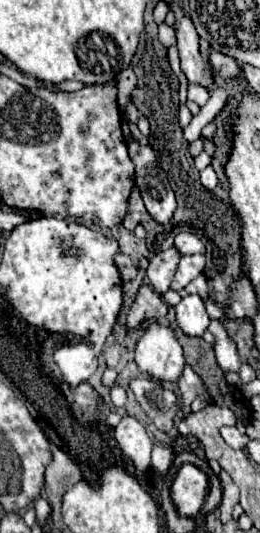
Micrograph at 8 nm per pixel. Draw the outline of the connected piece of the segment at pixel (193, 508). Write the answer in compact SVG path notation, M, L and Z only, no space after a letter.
M191 464L181 466L171 485L171 497L179 515L195 517L201 511L208 489L208 477L203 471Z

